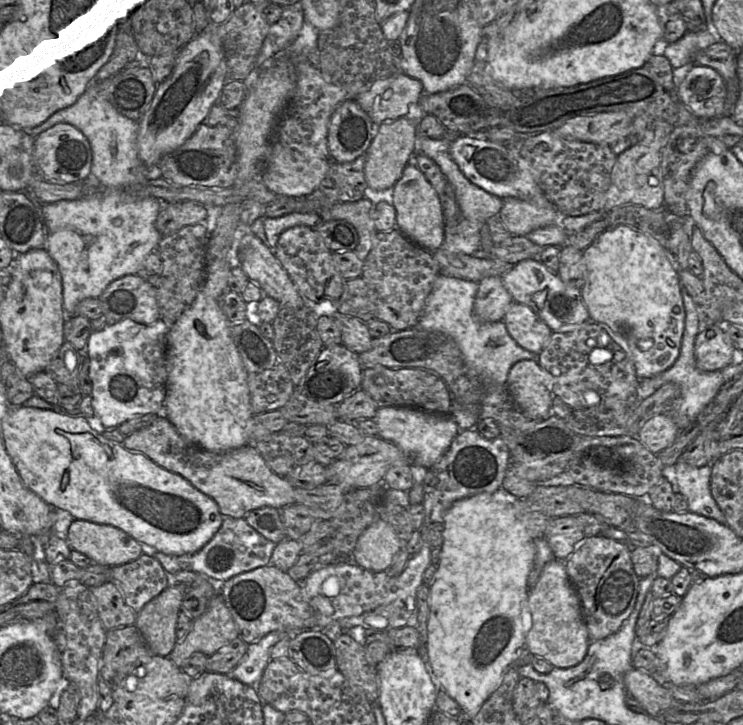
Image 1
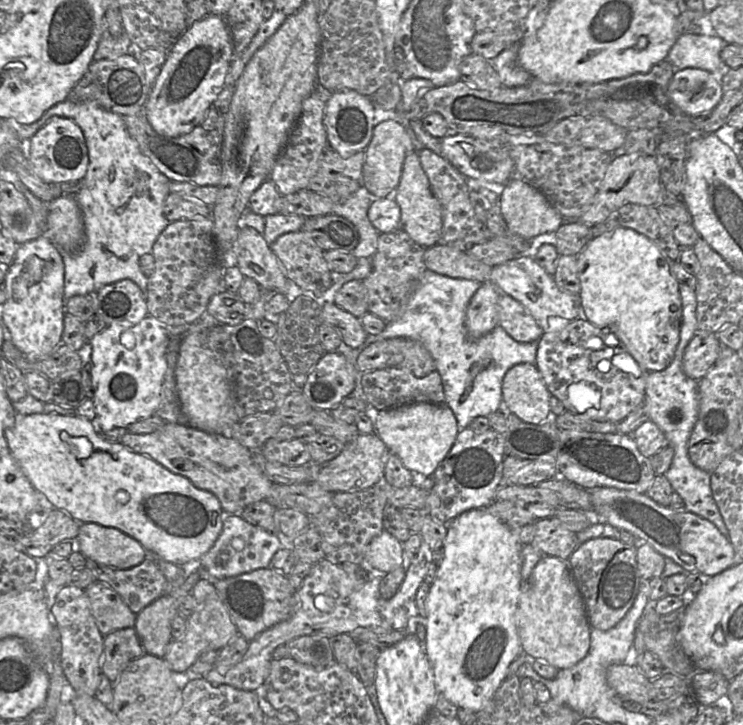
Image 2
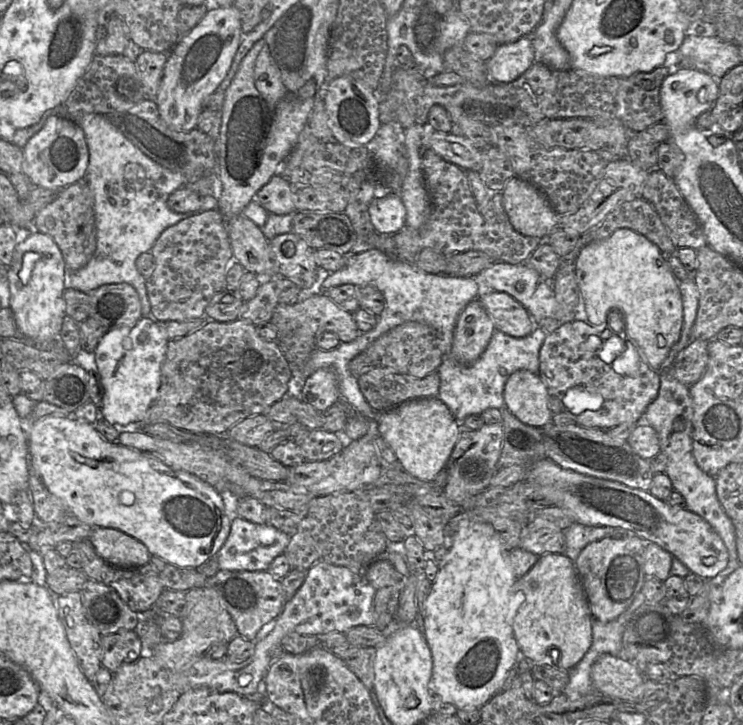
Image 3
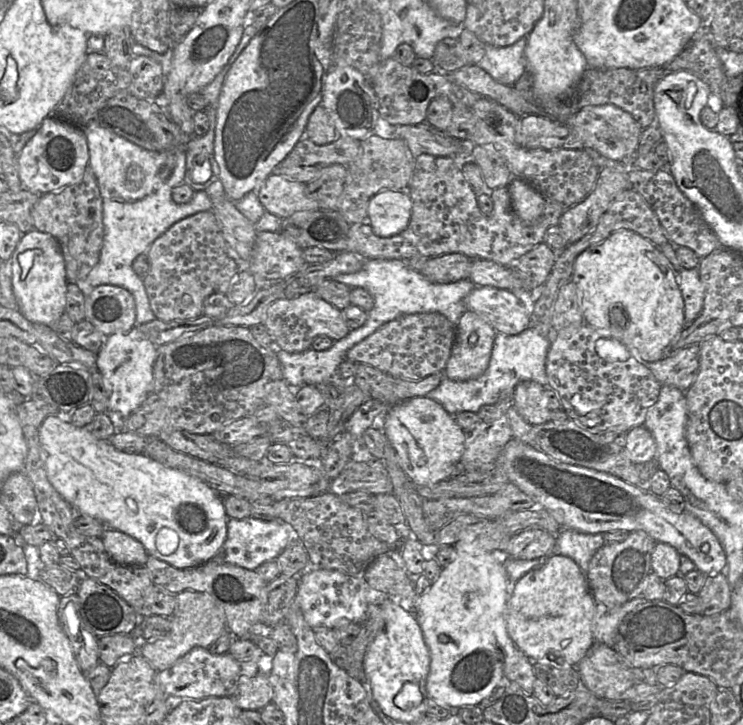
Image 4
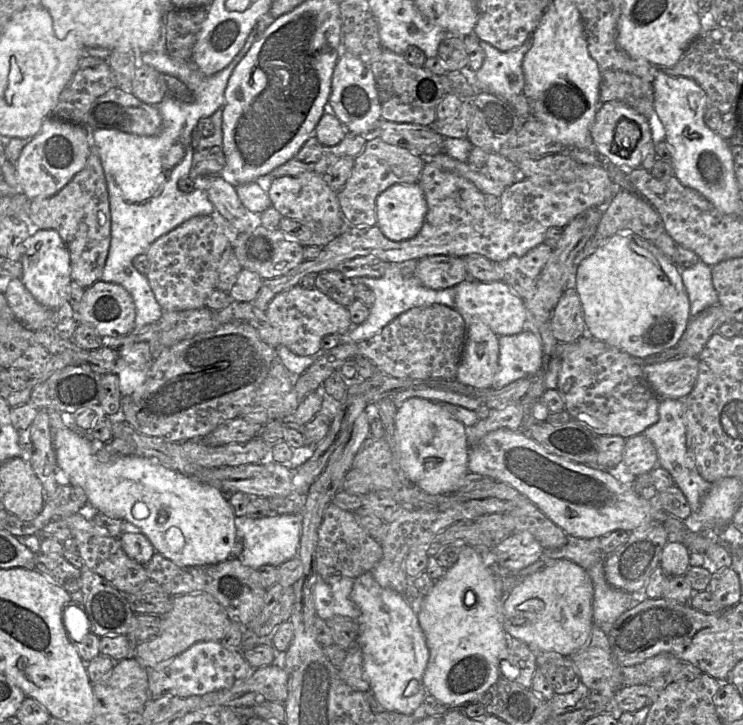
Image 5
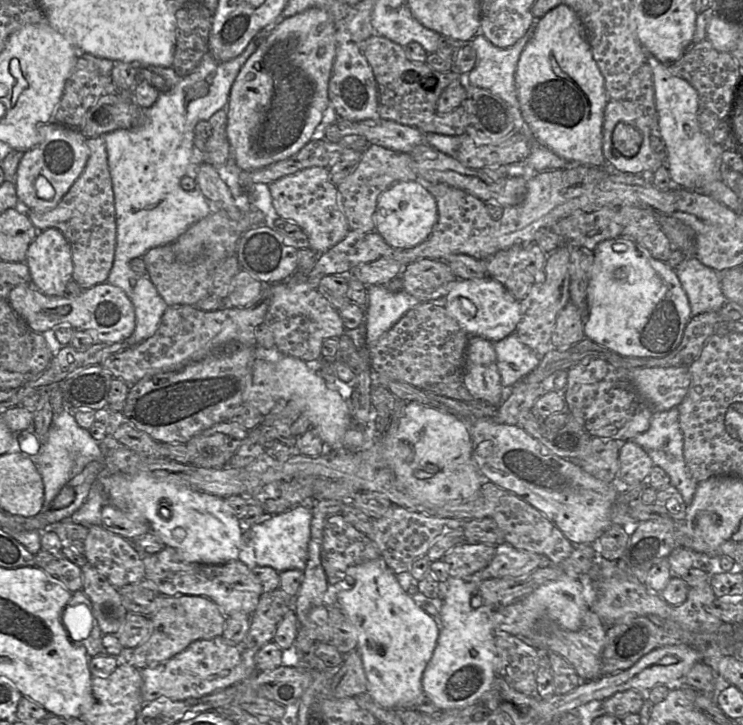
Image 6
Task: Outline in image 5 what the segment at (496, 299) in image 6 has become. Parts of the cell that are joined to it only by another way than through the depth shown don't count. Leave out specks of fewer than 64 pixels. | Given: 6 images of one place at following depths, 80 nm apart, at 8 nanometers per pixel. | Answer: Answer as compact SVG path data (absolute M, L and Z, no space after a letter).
M466 278L455 286L455 308L466 319L479 319L499 336L515 335L527 328L524 300L503 281L479 282Z

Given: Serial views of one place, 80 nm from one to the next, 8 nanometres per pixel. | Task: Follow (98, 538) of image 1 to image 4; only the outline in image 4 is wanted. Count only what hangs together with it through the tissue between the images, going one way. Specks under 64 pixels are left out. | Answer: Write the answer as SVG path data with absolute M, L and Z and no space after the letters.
M108 529L101 537L111 559L120 565L144 566L149 554L141 542L115 529Z

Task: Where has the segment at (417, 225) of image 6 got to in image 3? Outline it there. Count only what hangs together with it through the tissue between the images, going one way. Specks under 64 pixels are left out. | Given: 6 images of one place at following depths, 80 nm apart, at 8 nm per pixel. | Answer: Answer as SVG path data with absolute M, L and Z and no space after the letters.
M398 192L378 195L368 211L374 230L380 234L395 234L406 225L406 208Z

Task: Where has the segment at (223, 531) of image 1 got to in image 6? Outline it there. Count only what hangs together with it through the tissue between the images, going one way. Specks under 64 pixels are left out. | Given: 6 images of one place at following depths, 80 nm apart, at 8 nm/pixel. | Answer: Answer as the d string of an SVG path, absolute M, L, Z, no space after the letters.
M300 504L250 527L252 533L252 562L258 566L269 566L277 572L289 569L303 571L308 557L311 537L312 510L310 504Z

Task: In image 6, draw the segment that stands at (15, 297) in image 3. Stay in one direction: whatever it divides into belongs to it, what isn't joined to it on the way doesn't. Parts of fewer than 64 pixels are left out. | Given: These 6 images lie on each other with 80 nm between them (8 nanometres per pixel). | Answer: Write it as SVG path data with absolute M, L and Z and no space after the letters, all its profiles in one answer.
M57 228L39 231L29 245L26 260L33 286L49 296L63 296L67 283L72 279L73 259L71 246Z

